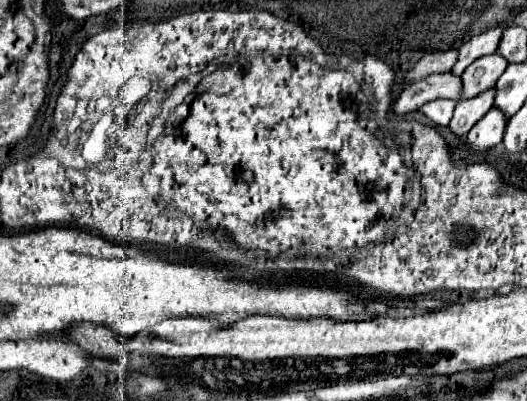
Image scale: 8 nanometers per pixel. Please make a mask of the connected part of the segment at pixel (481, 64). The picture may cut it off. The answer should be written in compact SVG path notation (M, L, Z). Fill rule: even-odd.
M499 53L485 55L485 57L477 59L475 63L471 63L465 69L465 75L461 75L463 91L461 91L461 97L457 101L471 99L471 97L477 97L479 93L483 93L487 89L493 89L497 79L505 71L505 67L507 67L507 61L501 59Z

